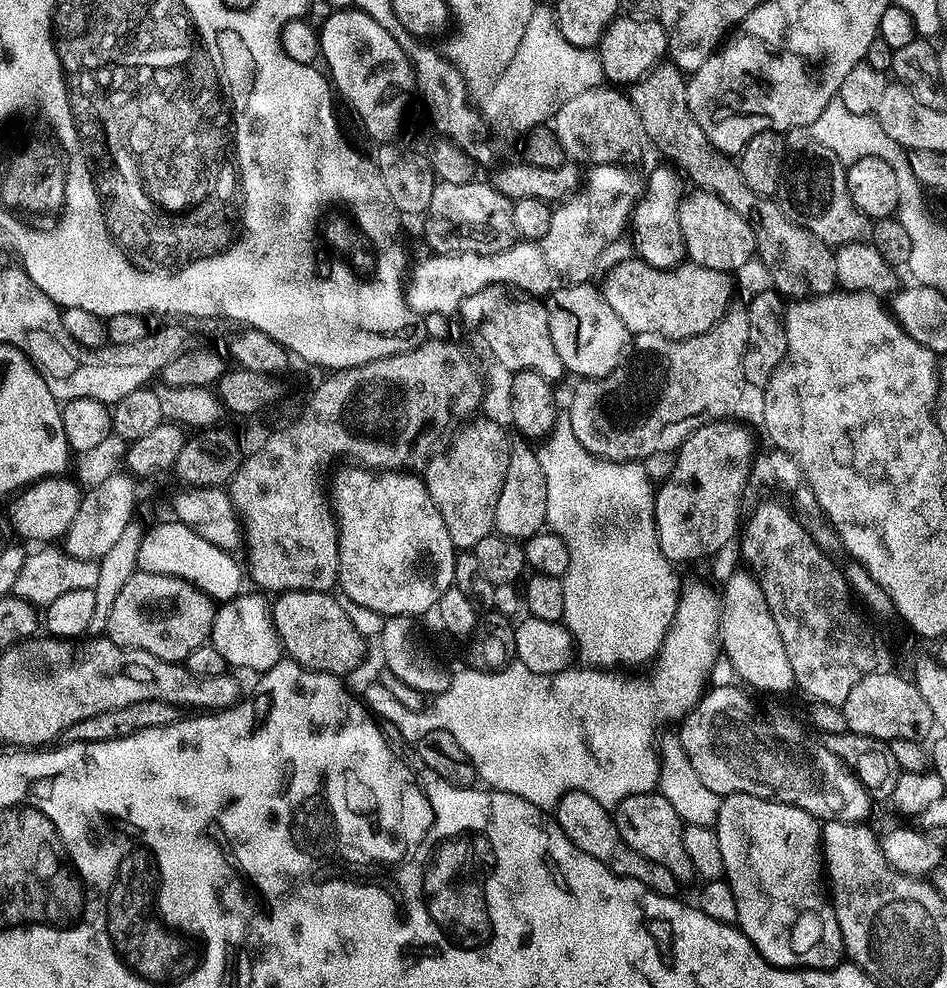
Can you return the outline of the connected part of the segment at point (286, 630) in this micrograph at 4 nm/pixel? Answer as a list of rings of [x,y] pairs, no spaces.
[[[282,592],[271,601],[270,611],[272,626],[287,659],[295,660],[297,664],[315,672],[329,672],[332,676],[344,678],[347,677],[347,672],[352,672],[359,666],[360,659],[364,656],[364,640],[360,637],[355,622],[348,617],[347,610],[334,597],[327,592]]]

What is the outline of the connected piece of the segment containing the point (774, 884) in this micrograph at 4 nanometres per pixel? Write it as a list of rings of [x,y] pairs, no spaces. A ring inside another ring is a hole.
[[[734,794],[733,796],[723,797],[720,802],[715,830],[718,846],[722,850],[722,862],[724,863],[723,879],[728,881],[730,890],[734,890],[734,902],[738,902],[736,924],[740,931],[743,932],[744,937],[758,950],[760,957],[767,960],[770,964],[775,964],[778,968],[818,968],[827,970],[835,968],[846,956],[842,934],[838,930],[838,918],[834,914],[829,897],[826,895],[826,884],[822,879],[821,827],[821,821],[811,816],[806,810],[802,810],[798,806],[783,804],[777,800],[763,800],[750,794]]]

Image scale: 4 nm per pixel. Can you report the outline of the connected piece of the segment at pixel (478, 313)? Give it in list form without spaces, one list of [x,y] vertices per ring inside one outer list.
[[[507,287],[487,288],[478,294],[470,294],[458,305],[458,316],[468,328],[477,328],[488,352],[508,371],[533,372],[549,382],[557,382],[566,376],[562,358],[554,350],[554,338],[550,338],[550,318],[547,303],[536,298],[521,298]]]

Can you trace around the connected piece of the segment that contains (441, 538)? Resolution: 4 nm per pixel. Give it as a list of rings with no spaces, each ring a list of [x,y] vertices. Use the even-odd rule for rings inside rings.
[[[350,466],[348,470],[342,471],[336,478],[336,485],[330,488],[330,503],[334,509],[336,518],[336,537],[338,538],[338,570],[340,579],[338,581],[339,591],[344,591],[354,603],[360,608],[365,608],[368,612],[377,612],[380,618],[390,616],[411,616],[420,618],[423,612],[430,613],[437,607],[442,594],[446,593],[448,588],[453,587],[454,581],[458,576],[458,563],[456,556],[458,550],[450,538],[450,530],[446,530],[446,522],[442,522],[442,514],[438,514],[438,506],[428,493],[428,487],[425,486],[423,479],[419,477],[412,478],[404,476],[408,474],[380,474],[384,476],[375,476],[375,471],[369,470],[364,466]]]

